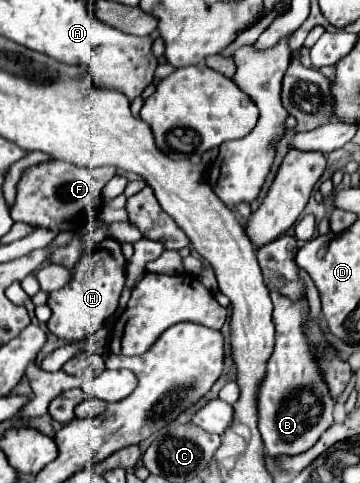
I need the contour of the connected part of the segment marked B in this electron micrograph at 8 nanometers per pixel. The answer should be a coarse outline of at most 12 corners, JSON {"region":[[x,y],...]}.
{"region":[[276,292],[276,346],[258,394],[266,454],[302,454],[334,400],[302,330],[308,302]]}

